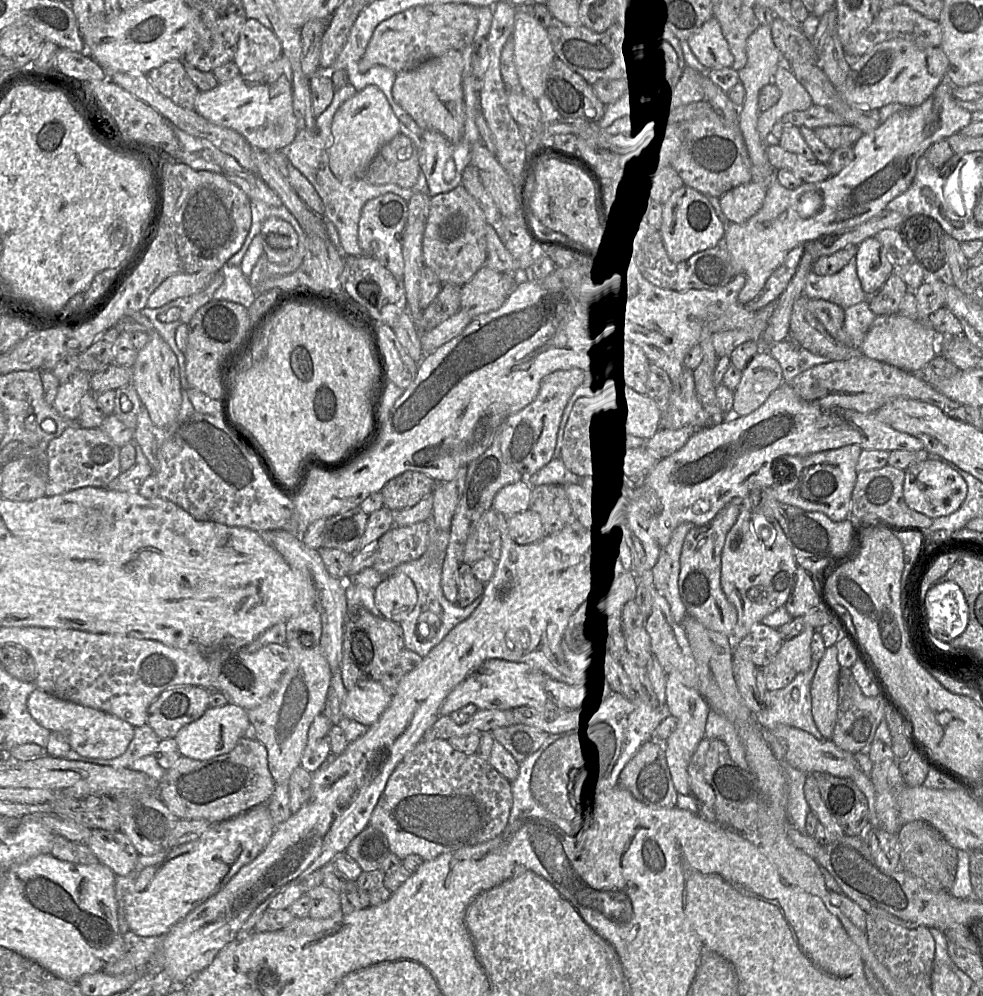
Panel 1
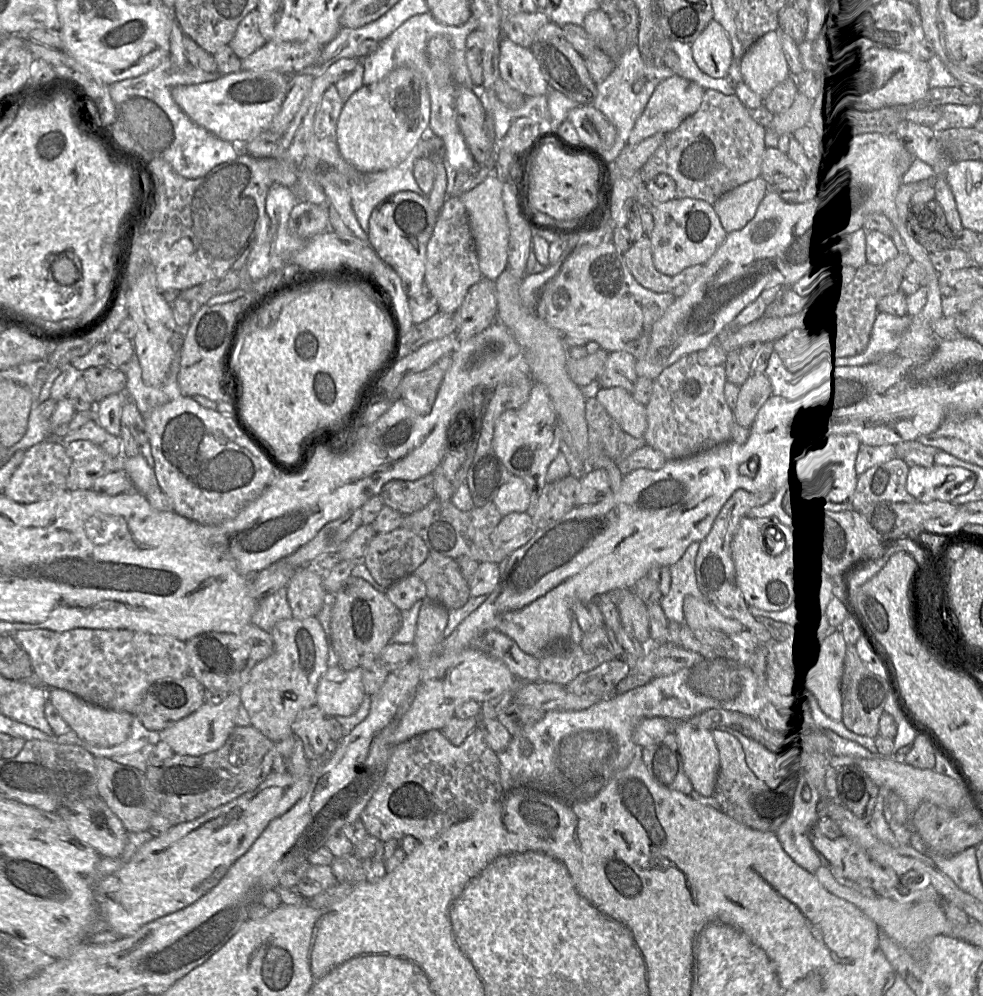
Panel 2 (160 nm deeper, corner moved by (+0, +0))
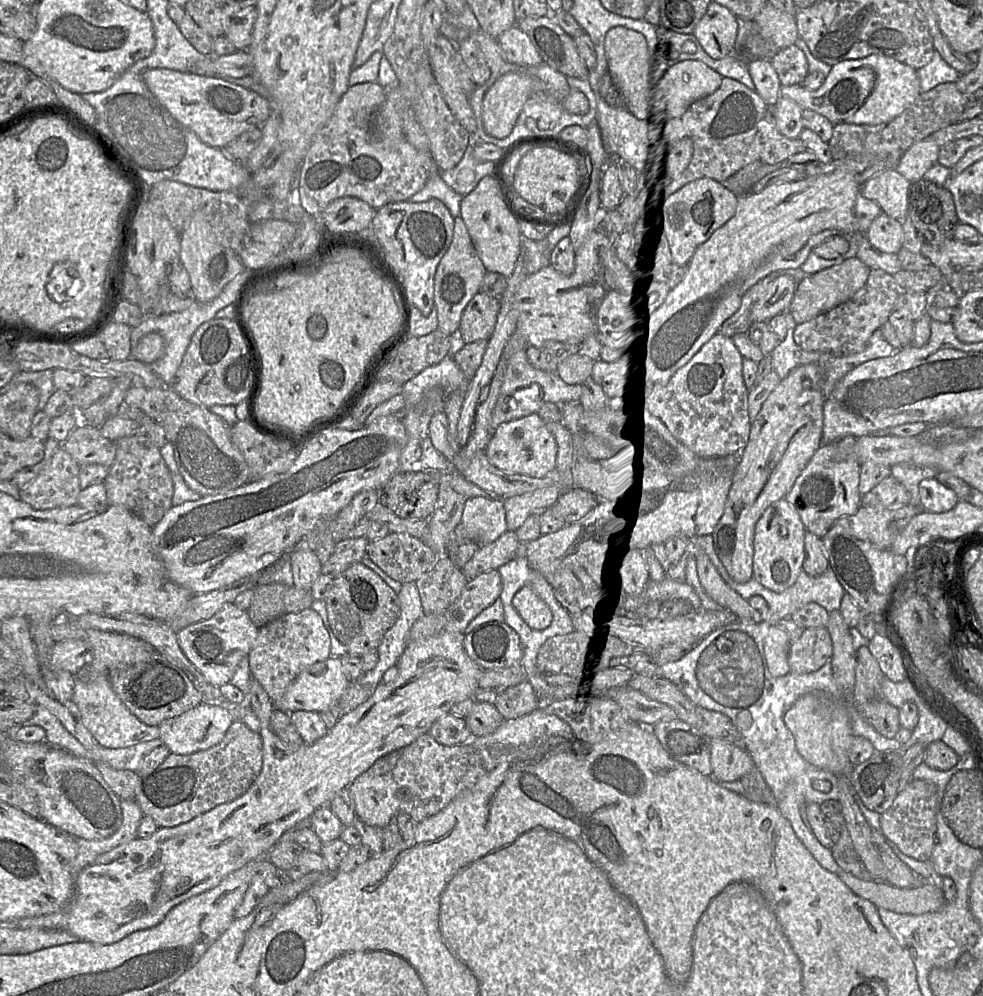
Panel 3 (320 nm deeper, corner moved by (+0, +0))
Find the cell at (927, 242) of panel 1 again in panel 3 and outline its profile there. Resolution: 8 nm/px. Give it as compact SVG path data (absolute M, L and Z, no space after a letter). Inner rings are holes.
M924 178L911 182L908 216L922 243L933 247L953 239L961 223L950 190Z

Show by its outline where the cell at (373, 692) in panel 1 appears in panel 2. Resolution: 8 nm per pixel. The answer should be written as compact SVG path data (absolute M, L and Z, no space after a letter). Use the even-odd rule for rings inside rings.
M339 665L328 667L316 690L316 705L328 716L351 716L366 695L362 668L343 670Z

